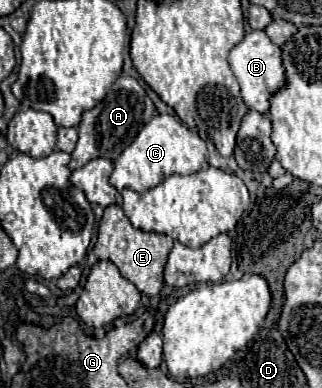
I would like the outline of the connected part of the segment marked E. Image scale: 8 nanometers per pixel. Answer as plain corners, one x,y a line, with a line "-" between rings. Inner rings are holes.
111,204
105,208
105,214
99,222
99,236
93,246
93,252
98,259
111,260
119,268
119,272
139,288
139,292
155,296
163,288
163,268
173,244
173,239
165,234
133,228
123,208
119,204

